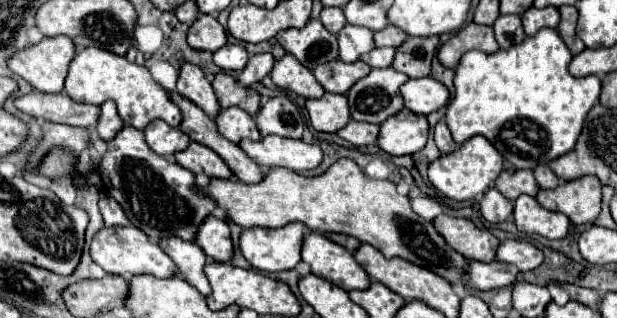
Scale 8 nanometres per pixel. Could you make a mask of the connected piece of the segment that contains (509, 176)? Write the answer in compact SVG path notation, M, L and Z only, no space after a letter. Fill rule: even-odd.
M502 171L496 179L496 189L510 201L516 201L522 193L534 197L540 191L532 171Z

